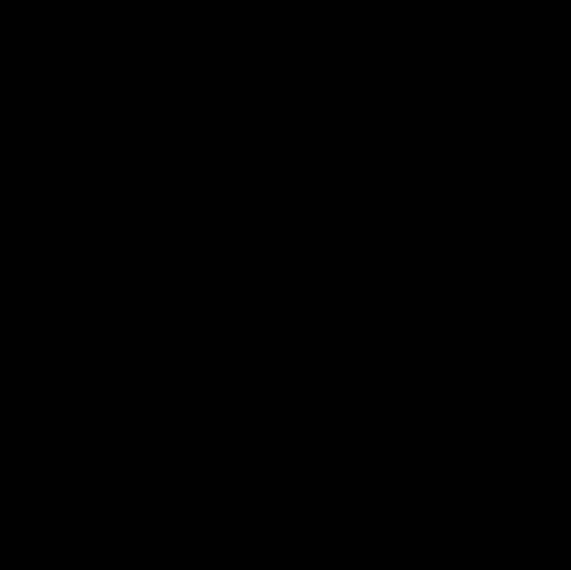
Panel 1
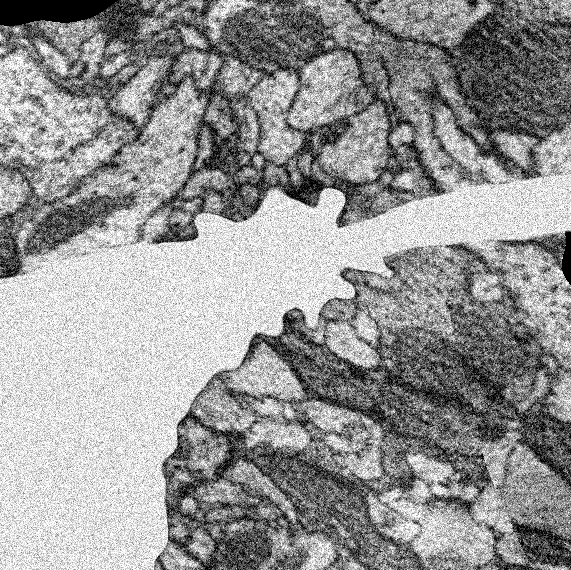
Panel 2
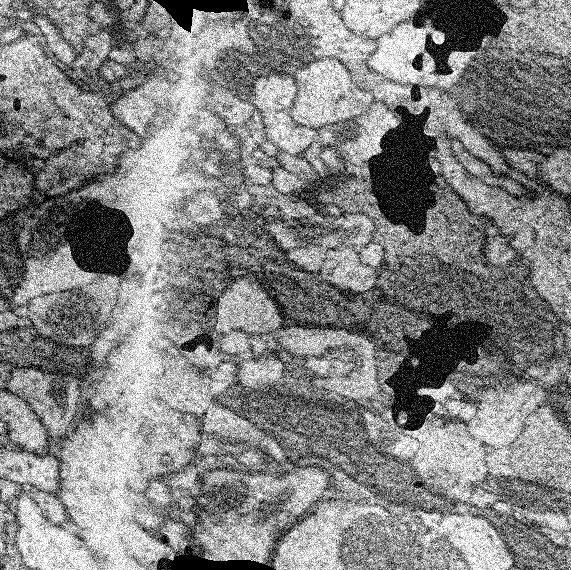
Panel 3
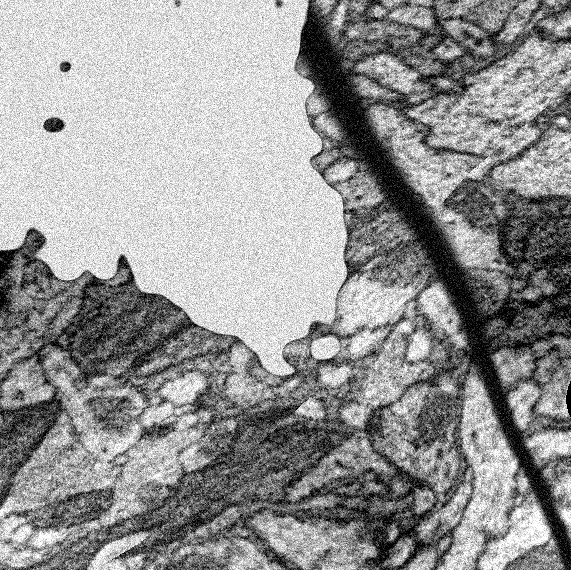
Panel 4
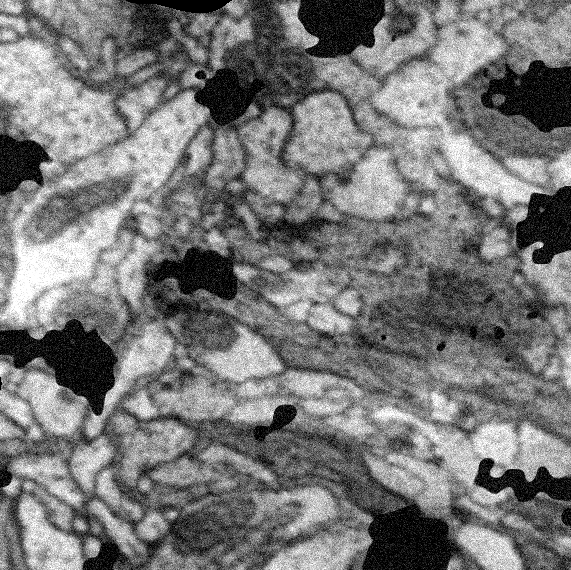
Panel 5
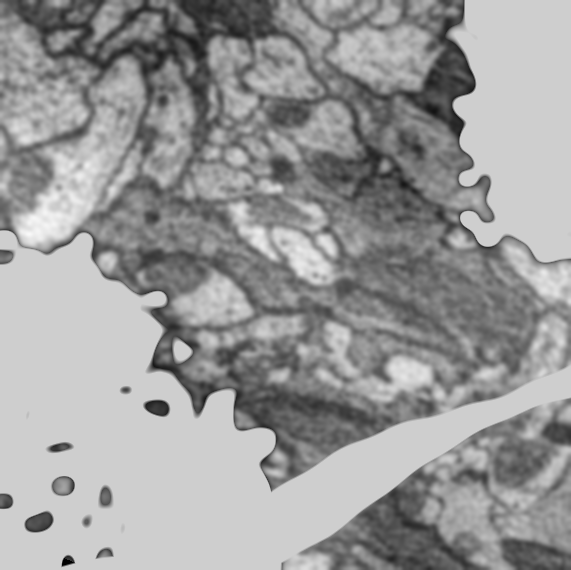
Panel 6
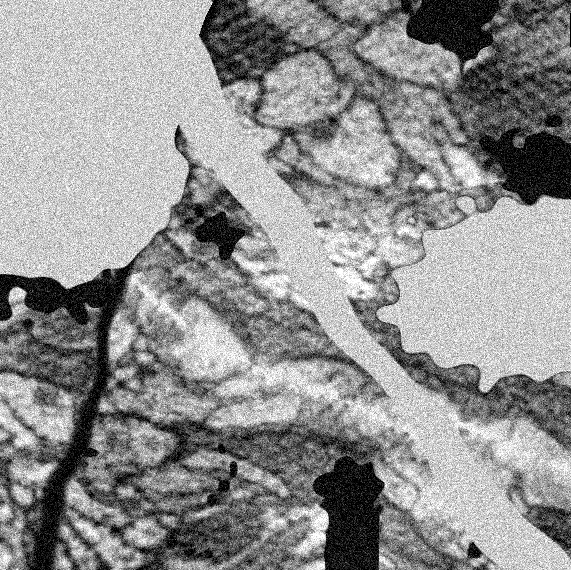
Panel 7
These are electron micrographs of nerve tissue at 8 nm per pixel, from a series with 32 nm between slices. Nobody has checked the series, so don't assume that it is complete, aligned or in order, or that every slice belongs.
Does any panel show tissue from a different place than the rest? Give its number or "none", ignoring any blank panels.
none

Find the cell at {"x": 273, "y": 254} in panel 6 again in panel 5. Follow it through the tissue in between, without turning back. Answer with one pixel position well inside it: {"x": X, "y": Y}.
{"x": 298, "y": 312}

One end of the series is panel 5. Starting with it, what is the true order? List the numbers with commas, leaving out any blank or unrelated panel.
5, 7, 2, 3, 4, 6

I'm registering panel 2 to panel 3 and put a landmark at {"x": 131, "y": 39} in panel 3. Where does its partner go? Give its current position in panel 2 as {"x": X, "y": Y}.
{"x": 129, "y": 25}

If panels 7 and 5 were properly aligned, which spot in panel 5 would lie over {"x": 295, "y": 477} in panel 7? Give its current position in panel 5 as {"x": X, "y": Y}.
{"x": 284, "y": 467}

